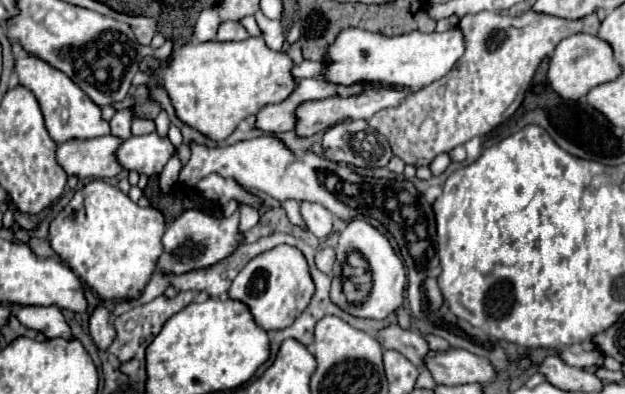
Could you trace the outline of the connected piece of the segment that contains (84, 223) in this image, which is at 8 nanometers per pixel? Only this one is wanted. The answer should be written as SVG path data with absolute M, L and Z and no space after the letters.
M92 180L82 190L74 194L70 204L50 222L50 246L100 298L138 298L144 286L148 284L156 260L162 254L162 234L164 234L164 216L152 206L140 208L124 192L106 184L104 180Z

